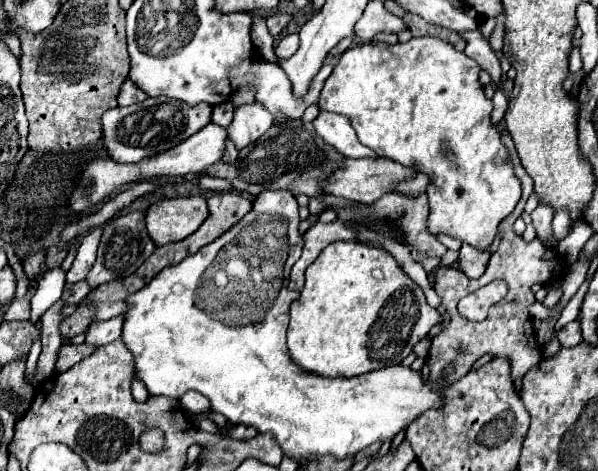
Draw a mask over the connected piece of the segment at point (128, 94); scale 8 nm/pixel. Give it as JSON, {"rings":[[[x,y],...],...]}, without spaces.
{"rings":[[[126,79],[120,87],[120,95],[118,95],[118,105],[134,105],[134,103],[140,103],[144,101],[148,95],[144,95],[144,91],[140,91],[132,79]]]}

